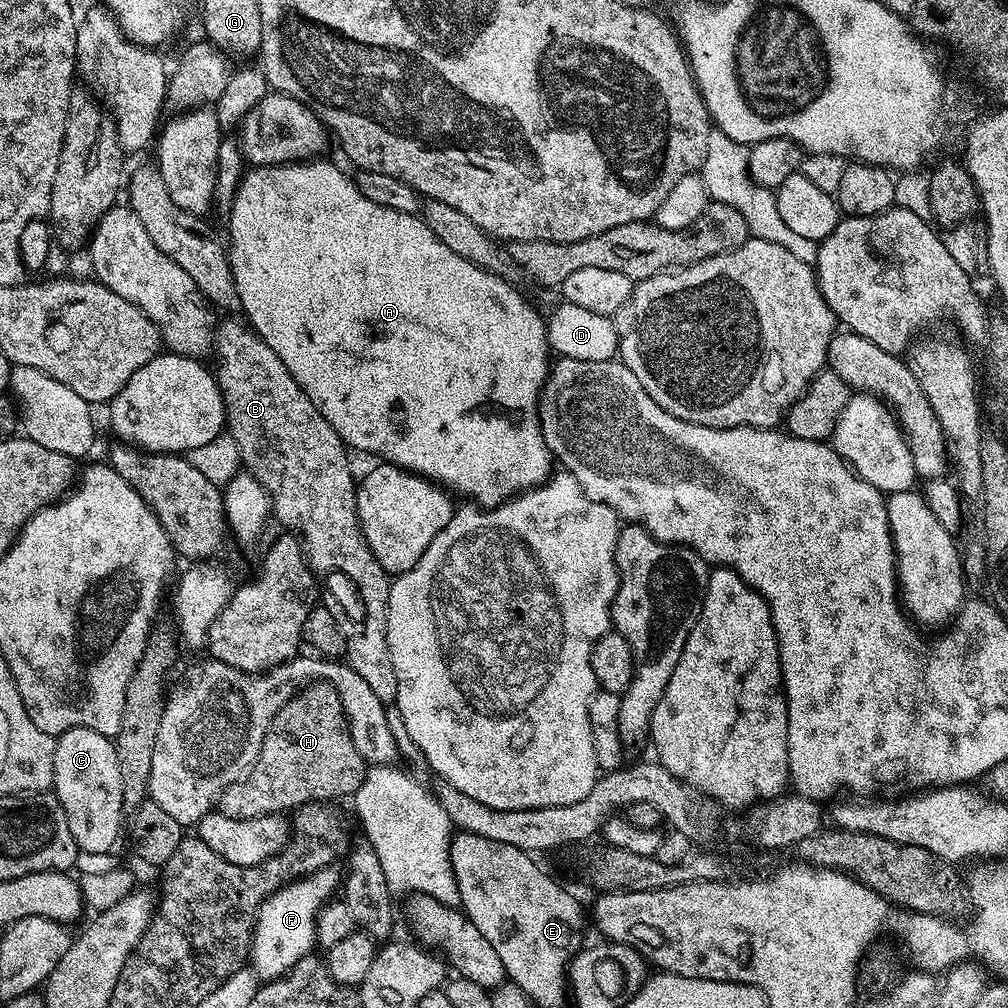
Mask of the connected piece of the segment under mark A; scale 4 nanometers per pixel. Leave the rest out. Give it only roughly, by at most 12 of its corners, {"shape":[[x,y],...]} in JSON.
{"shape":[[317,158],[253,167],[252,331],[349,449],[540,487],[548,325]]}

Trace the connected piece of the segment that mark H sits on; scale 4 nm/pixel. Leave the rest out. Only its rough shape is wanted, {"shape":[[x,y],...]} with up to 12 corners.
{"shape":[[327,682],[284,703],[252,773],[218,801],[258,818],[364,781]]}

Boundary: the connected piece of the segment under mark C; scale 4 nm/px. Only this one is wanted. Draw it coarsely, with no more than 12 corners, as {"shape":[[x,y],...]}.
{"shape":[[89,728],[57,736],[52,788],[77,849],[120,836],[113,741]]}

